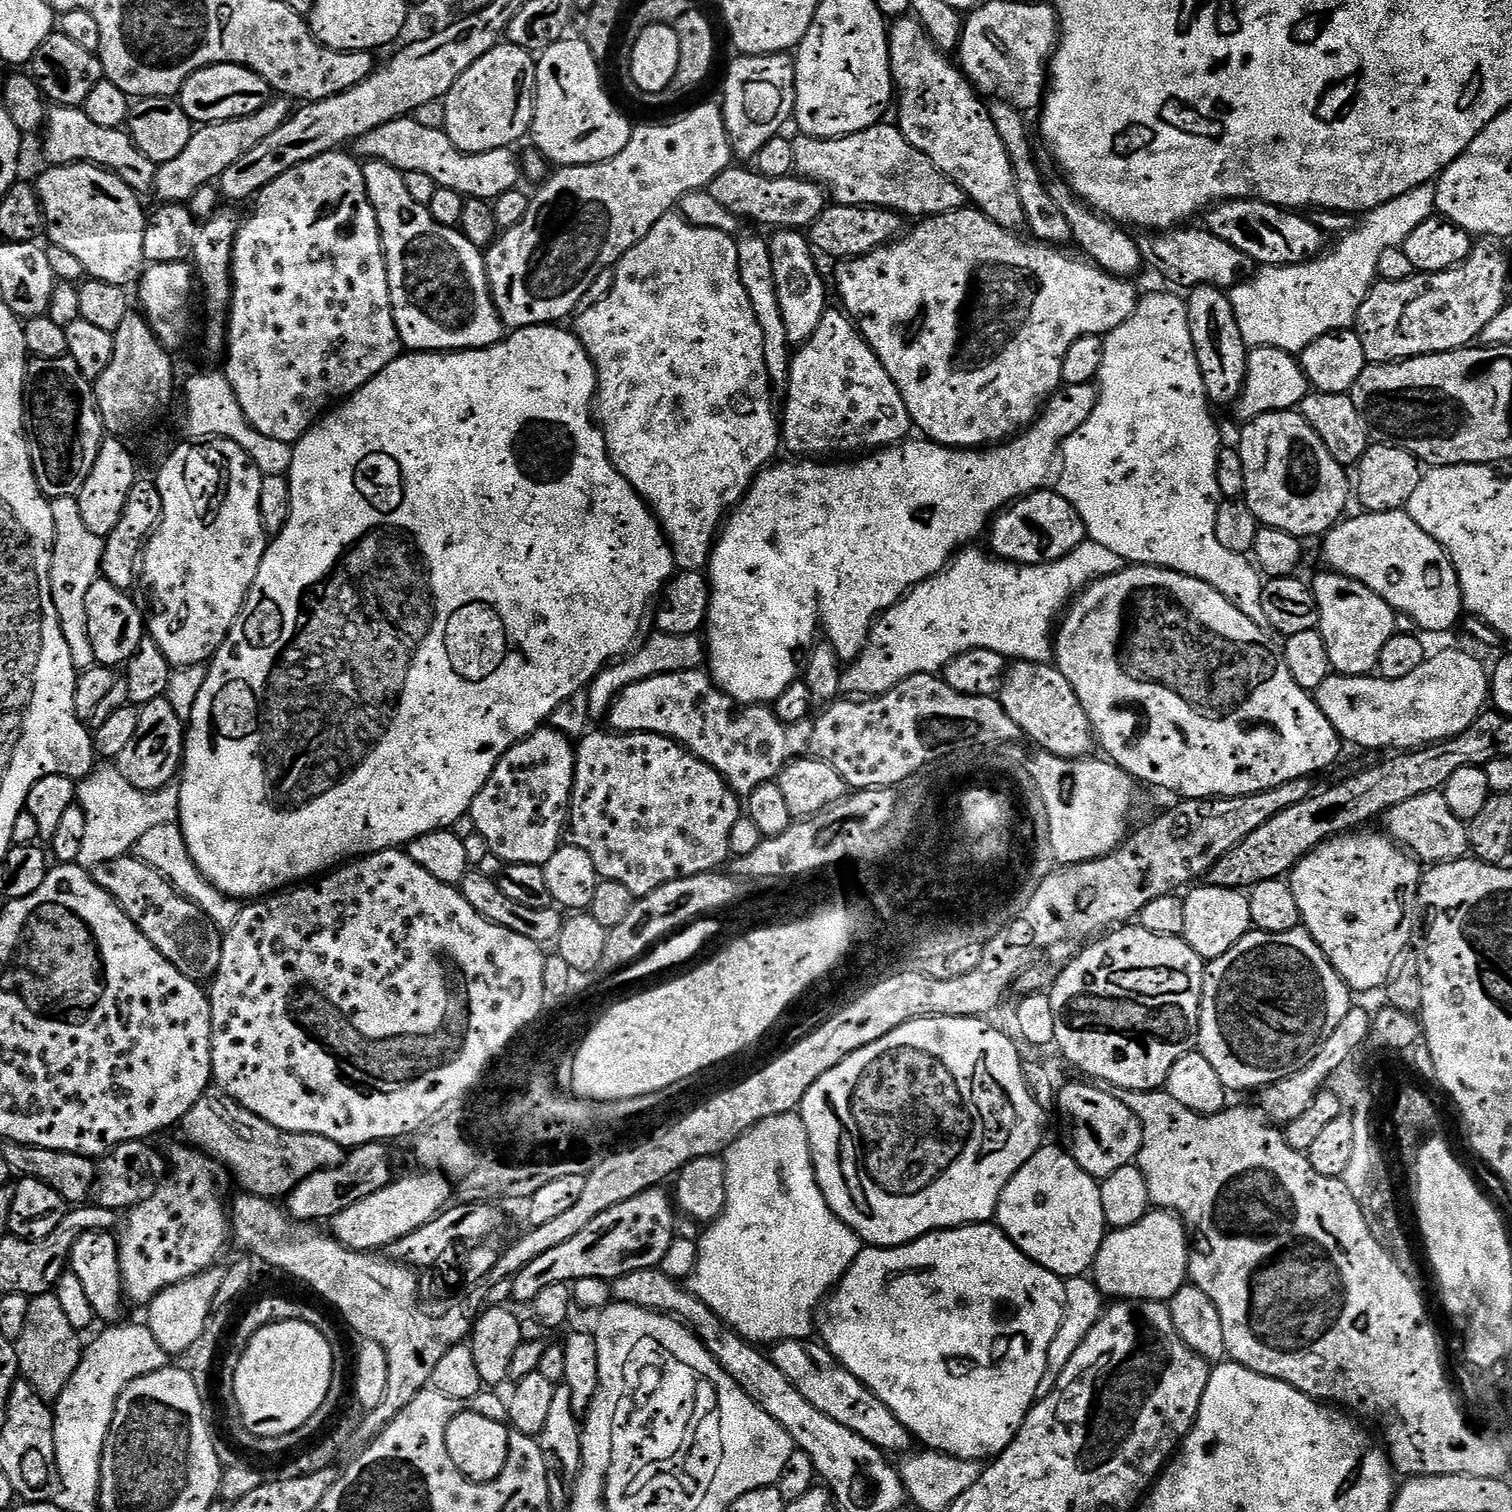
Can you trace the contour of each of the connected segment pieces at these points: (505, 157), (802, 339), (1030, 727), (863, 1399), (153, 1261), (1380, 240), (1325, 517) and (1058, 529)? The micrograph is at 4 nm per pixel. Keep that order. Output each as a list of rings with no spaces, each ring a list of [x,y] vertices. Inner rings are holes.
[[[414,118],[391,120],[378,130],[370,130],[370,134],[362,134],[362,138],[354,141],[354,152],[365,161],[386,162],[399,172],[430,174],[437,188],[449,188],[469,200],[495,202],[502,194],[517,191],[519,184],[516,183],[522,180],[522,160],[519,155],[515,156],[512,148],[486,150],[482,154],[463,152],[450,142],[443,130],[418,126]]]
[[[780,230],[776,237],[768,240],[770,254],[774,258],[774,278],[778,285],[778,302],[782,305],[782,318],[786,325],[786,338],[793,346],[806,343],[818,330],[822,314],[829,311],[828,292],[824,289],[824,280],[820,277],[820,268],[816,265],[817,253],[807,235],[800,230]]]
[[[1025,660],[1013,663],[1003,675],[998,699],[1006,714],[1014,718],[1021,733],[1029,736],[1037,749],[1060,756],[1063,760],[1083,760],[1093,755],[1090,718],[1086,718],[1070,682],[1066,682],[1063,674],[1051,663],[1035,664]]]
[[[782,1340],[771,1349],[770,1355],[774,1366],[794,1382],[794,1390],[814,1406],[814,1410],[822,1410],[826,1418],[834,1418],[846,1430],[854,1430],[866,1442],[879,1448],[885,1454],[900,1452],[904,1454],[913,1447],[914,1437],[894,1418],[890,1406],[882,1402],[869,1390],[854,1374],[850,1374],[845,1368],[840,1367],[823,1343],[807,1340]],[[909,1447],[909,1448],[908,1448]],[[908,1448],[908,1449],[907,1449]]]
[[[181,1142],[166,1152],[166,1175],[161,1179],[156,1191],[135,1208],[127,1209],[122,1227],[118,1232],[120,1248],[120,1276],[124,1279],[124,1294],[140,1306],[146,1306],[159,1292],[171,1284],[177,1284],[205,1272],[217,1263],[224,1243],[230,1240],[230,1212],[226,1200],[220,1197],[220,1180],[216,1177],[217,1165],[211,1156],[195,1146]]]
[[[1435,187],[1416,188],[1407,196],[1373,208],[1354,231],[1337,239],[1340,241],[1333,252],[1328,250],[1315,260],[1285,268],[1261,267],[1252,279],[1230,292],[1242,338],[1252,348],[1277,348],[1299,354],[1327,332],[1351,329],[1366,294],[1377,283],[1378,254],[1387,248],[1403,248],[1413,227],[1422,226],[1435,215]]]
[[[1296,410],[1267,412],[1247,421],[1243,428],[1244,433],[1240,436],[1240,444],[1238,443],[1242,466],[1246,466],[1243,499],[1261,525],[1286,530],[1291,536],[1301,538],[1320,538],[1331,532],[1345,515],[1344,507],[1348,504],[1348,496],[1350,500],[1350,476],[1341,464],[1334,462],[1334,454],[1326,450],[1322,438],[1314,434],[1314,428]]]
[[[1041,490],[1032,492],[1029,496],[1021,496],[1015,504],[1008,505],[1003,512],[993,519],[990,525],[990,537],[992,536],[993,557],[1016,564],[1042,564],[1059,560],[1064,555],[1070,554],[1080,543],[1086,539],[1084,523],[1078,518],[1078,510],[1066,502],[1059,492],[1055,490]]]

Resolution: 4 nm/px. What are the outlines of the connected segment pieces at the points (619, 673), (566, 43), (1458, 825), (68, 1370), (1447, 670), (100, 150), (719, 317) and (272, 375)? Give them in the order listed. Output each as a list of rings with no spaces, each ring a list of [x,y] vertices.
[[[656,632],[644,645],[642,644],[631,654],[625,655],[609,664],[608,667],[603,668],[592,680],[592,683],[588,685],[586,691],[590,702],[590,717],[607,717],[612,703],[616,701],[620,692],[626,690],[628,686],[634,686],[638,682],[642,682],[646,678],[654,678],[658,674],[674,674],[675,672],[700,668],[706,660],[706,644],[699,635],[674,636],[664,632]]]
[[[565,38],[559,40],[554,46],[550,46],[537,59],[536,62],[536,113],[532,119],[532,131],[530,133],[530,140],[533,140],[535,151],[541,152],[545,160],[551,162],[556,166],[571,166],[574,164],[601,164],[603,160],[614,158],[618,153],[623,152],[626,145],[628,145],[629,138],[632,137],[633,125],[628,124],[628,120],[619,112],[618,109],[612,105],[612,100],[608,97],[608,92],[604,89],[604,80],[600,77],[601,65],[596,60],[594,54],[591,53],[590,46],[584,43],[583,39]]]
[[[1443,791],[1418,794],[1418,798],[1401,802],[1386,813],[1387,820],[1387,835],[1425,865],[1449,864],[1455,860],[1463,860],[1469,855],[1468,824],[1458,818],[1454,810],[1450,810]]]
[[[54,1292],[30,1298],[26,1329],[22,1338],[16,1340],[16,1357],[19,1362],[21,1377],[34,1388],[34,1392],[49,1404],[55,1403],[62,1390],[70,1382],[81,1361],[84,1342],[80,1340],[79,1329],[74,1328]]]
[[[1448,648],[1445,652],[1429,655],[1418,666],[1406,674],[1406,678],[1397,680],[1381,680],[1375,675],[1341,676],[1329,674],[1326,682],[1318,686],[1314,693],[1316,705],[1330,718],[1334,730],[1341,741],[1357,744],[1360,748],[1392,748],[1388,750],[1415,750],[1426,748],[1429,744],[1438,744],[1462,734],[1485,711],[1490,700],[1490,672],[1480,665],[1476,656],[1468,652],[1459,652],[1456,648]]]
[[[52,106],[48,108],[48,119],[42,129],[44,136],[44,156],[49,165],[58,164],[96,164],[107,172],[112,172],[126,186],[130,186],[137,194],[151,193],[156,187],[157,165],[142,150],[138,150],[132,143],[127,131],[119,128],[107,128],[90,122],[83,107],[61,108]]]
[[[669,214],[662,217],[652,227],[650,234],[646,234],[646,238],[633,246],[614,267],[616,277],[610,294],[606,294],[598,306],[590,306],[590,310],[579,313],[574,325],[576,336],[596,367],[594,404],[598,409],[600,430],[604,434],[608,456],[618,474],[622,474],[622,478],[626,478],[626,482],[630,482],[630,486],[634,486],[636,493],[648,503],[664,537],[672,545],[672,556],[676,560],[677,569],[680,572],[704,572],[712,558],[718,529],[730,506],[735,506],[744,499],[758,473],[777,459],[776,451],[781,451],[782,448],[782,424],[777,409],[776,412],[772,409],[774,393],[766,374],[766,358],[762,354],[762,330],[758,327],[758,318],[754,318],[754,306],[750,306],[750,297],[742,286],[736,241],[718,230],[694,226],[679,214]]]
[[[344,150],[327,152],[274,178],[274,182],[255,197],[256,213],[241,223],[240,232],[232,247],[232,305],[228,311],[228,343],[222,371],[228,377],[238,398],[238,406],[242,406],[242,414],[246,414],[250,426],[258,430],[258,434],[266,434],[266,438],[278,438],[278,442],[291,445],[301,440],[329,409],[353,396],[358,389],[366,386],[366,382],[370,382],[370,378],[382,374],[390,362],[402,355],[400,335],[390,302],[390,282],[378,218],[368,197],[361,161],[355,155],[347,156],[346,153]]]

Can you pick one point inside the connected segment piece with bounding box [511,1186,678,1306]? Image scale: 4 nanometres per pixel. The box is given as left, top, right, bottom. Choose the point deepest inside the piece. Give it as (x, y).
(634, 1235)

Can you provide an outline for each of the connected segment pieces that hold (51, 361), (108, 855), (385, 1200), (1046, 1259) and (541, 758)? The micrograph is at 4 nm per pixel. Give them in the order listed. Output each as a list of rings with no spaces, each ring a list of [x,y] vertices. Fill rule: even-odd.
[[[35,358],[29,359],[28,373],[24,376],[24,407],[26,409],[26,435],[28,453],[34,466],[36,481],[49,501],[67,496],[79,497],[90,470],[98,458],[100,444],[106,439],[104,424],[100,420],[99,408],[96,405],[93,381],[87,380],[78,370],[74,358]]]
[[[84,782],[76,789],[76,800],[86,818],[86,834],[82,837],[82,851],[76,863],[89,870],[102,862],[110,862],[133,851],[138,838],[157,826],[175,824],[180,818],[180,790],[175,783],[156,792],[143,792],[123,782],[92,784]]]
[[[424,1170],[420,1174],[421,1176],[404,1176],[401,1180],[399,1177],[382,1190],[370,1194],[370,1198],[362,1198],[362,1202],[346,1206],[346,1210],[332,1217],[331,1235],[353,1252],[375,1253],[377,1250],[387,1249],[389,1244],[398,1242],[398,1238],[414,1234],[414,1230],[426,1226],[449,1207],[454,1196],[454,1185],[440,1171]]]
[[[1041,1146],[1010,1178],[1006,1190],[1002,1190],[1000,1201],[996,1207],[995,1223],[1004,1233],[1036,1264],[1041,1264],[1055,1276],[1067,1278],[1070,1276],[1083,1276],[1096,1263],[1096,1255],[1102,1246],[1108,1223],[1106,1214],[1102,1214],[1102,1194],[1097,1177],[1086,1174],[1082,1166],[1074,1159],[1071,1152],[1060,1148]]]
[[[551,726],[539,728],[525,740],[519,740],[494,766],[486,786],[472,800],[470,813],[476,833],[486,838],[488,851],[504,864],[538,864],[550,862],[550,858],[562,847],[560,835],[565,835],[570,820],[572,783],[576,773],[576,749],[569,737],[563,736]]]

